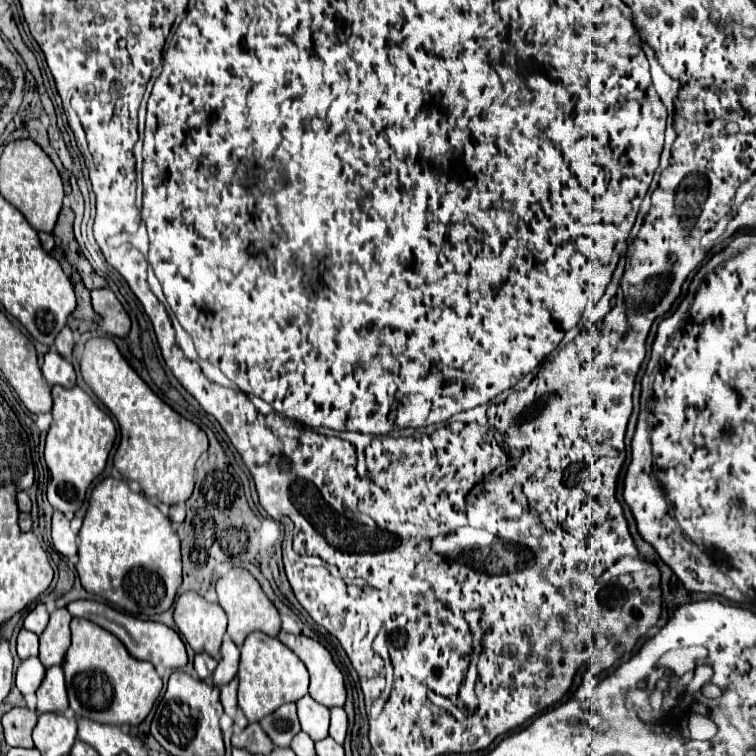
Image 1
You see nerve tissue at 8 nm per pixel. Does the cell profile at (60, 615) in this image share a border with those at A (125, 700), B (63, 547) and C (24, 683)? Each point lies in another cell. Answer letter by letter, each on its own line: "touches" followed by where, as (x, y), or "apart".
A: touches (70, 640)
B: apart
C: touches (42, 663)

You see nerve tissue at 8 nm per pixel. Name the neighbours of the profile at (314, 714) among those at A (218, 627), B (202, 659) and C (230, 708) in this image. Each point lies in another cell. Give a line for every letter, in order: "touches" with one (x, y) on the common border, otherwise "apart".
A: apart
B: apart
C: apart

